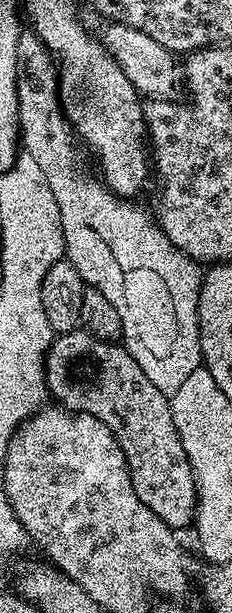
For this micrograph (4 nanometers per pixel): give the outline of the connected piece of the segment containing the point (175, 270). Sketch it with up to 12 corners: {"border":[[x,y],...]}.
{"border":[[19,39],[20,147],[65,258],[120,313],[160,393],[203,366],[199,264],[134,201],[85,183],[60,68]]}

